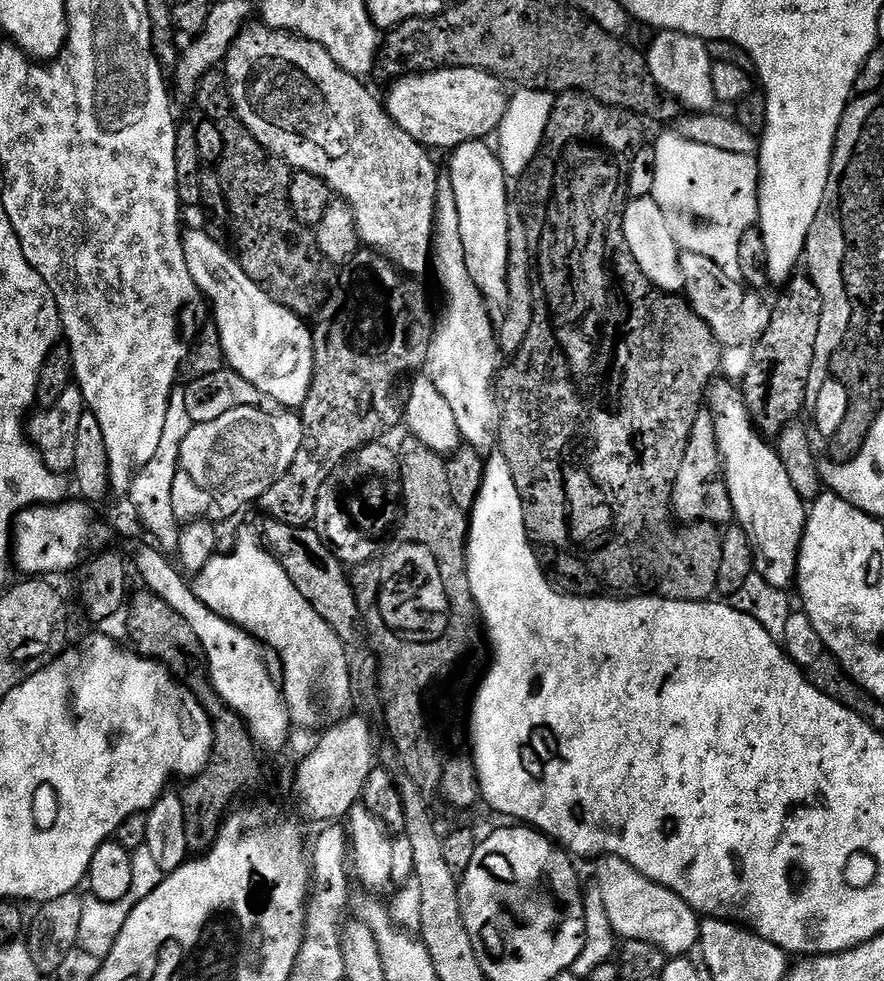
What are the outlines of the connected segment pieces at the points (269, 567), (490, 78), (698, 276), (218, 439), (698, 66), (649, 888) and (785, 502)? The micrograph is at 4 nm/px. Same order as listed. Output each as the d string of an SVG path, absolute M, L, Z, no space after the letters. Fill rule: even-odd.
M244 528L236 536L236 545L232 552L217 554L207 563L202 571L195 575L192 582L193 592L203 604L214 613L231 624L237 624L245 632L256 637L261 645L270 647L276 651L280 664L284 667L284 680L282 676L282 687L284 690L284 701L288 704L288 714L293 725L312 724L316 720L316 687L320 680L324 680L324 688L328 691L328 700L336 708L344 708L353 699L352 674L350 671L350 659L344 653L345 641L338 638L338 634L314 610L302 594L298 594L298 586L290 582L290 574L282 570L279 562L273 558L260 539L257 529Z
M436 68L433 72L421 72L401 76L386 96L388 117L399 128L406 130L410 138L414 138L419 144L423 144L429 150L435 148L448 148L455 150L467 140L484 140L497 131L506 114L509 93L504 93L505 81L490 72L483 72L481 68Z
M684 252L679 259L686 296L692 305L692 310L710 326L721 347L738 348L759 341L769 328L772 317L771 305L760 300L757 293L747 293L738 280L728 279L711 258L693 252Z
M239 408L214 418L214 422L193 424L182 442L179 462L172 490L174 514L181 523L192 520L221 522L236 515L247 504L255 505L278 478L285 476L302 446L304 423L292 410L265 410L263 408Z
M660 30L653 36L656 37L653 38L652 45L646 48L646 59L650 66L650 74L654 74L654 82L658 82L660 89L674 97L676 103L687 109L689 113L713 111L718 101L712 81L714 61L708 53L707 43L698 36L681 32Z
M606 856L599 861L594 876L595 884L602 890L602 902L606 902L606 914L610 918L610 926L617 937L624 940L650 942L650 946L658 946L669 958L684 958L688 951L695 949L700 942L701 917L674 890L646 878L634 866L627 864L617 856Z
M720 383L709 387L706 404L712 414L720 461L724 464L732 515L750 538L755 575L766 578L775 588L791 589L796 578L800 539L804 537L804 524L808 520L806 502L798 490L794 490L794 482L790 482L790 474L786 474L786 466L782 466L775 447L757 432L744 405L743 391L737 385L735 388L732 384Z

